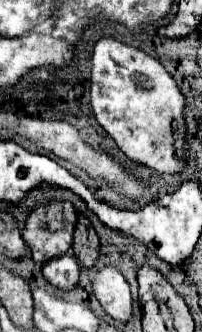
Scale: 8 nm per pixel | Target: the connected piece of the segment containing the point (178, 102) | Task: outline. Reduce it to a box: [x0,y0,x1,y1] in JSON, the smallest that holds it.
[91,36,185,174]

